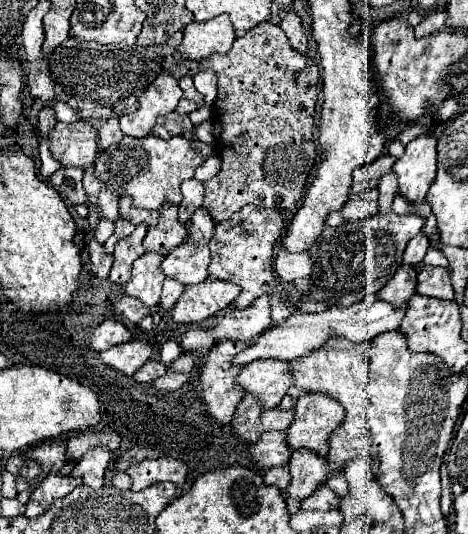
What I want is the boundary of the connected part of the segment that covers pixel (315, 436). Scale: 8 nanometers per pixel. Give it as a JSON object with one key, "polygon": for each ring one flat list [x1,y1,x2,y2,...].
{"polygon":[[306,393,294,403,294,421,286,429,290,449,306,447,318,457,328,457,328,435,342,423,344,409,332,397]]}

